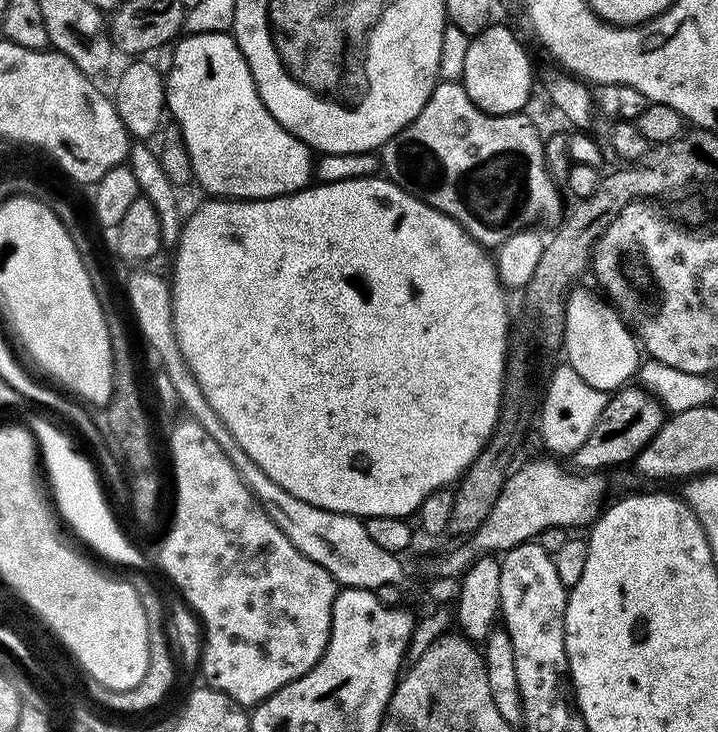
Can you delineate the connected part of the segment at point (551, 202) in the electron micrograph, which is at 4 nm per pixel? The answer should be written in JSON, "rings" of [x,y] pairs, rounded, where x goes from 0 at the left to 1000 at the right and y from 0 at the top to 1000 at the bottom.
{"rings":[[[621,109],[609,113],[599,134],[593,134],[593,145],[546,191],[536,194],[526,212],[536,242],[632,298],[675,339],[691,342],[705,325],[745,307],[745,301],[781,299],[780,262],[774,258],[779,255],[763,236],[758,193],[735,156],[684,158],[659,142],[645,113]]]}

